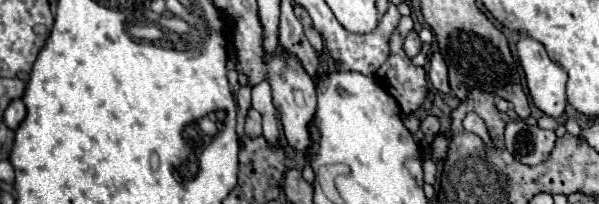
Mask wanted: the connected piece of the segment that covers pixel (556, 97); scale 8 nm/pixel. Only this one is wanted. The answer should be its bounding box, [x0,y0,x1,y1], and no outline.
[518,36,566,118]

